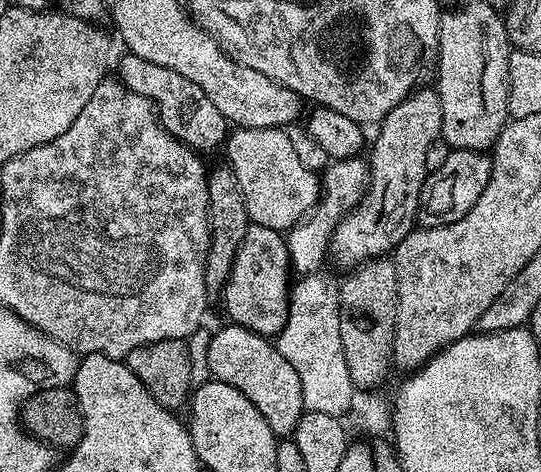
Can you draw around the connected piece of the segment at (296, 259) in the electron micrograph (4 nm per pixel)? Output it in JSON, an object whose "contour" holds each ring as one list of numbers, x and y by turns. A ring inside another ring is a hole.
{"contour":[[353,156,349,160,334,160,324,169,320,200,305,219,287,232,289,263,294,273,310,276,322,271,321,263,329,256,329,243,335,230,341,225,343,217,352,212,365,197,365,191,369,188,369,169,368,163,361,156]]}

